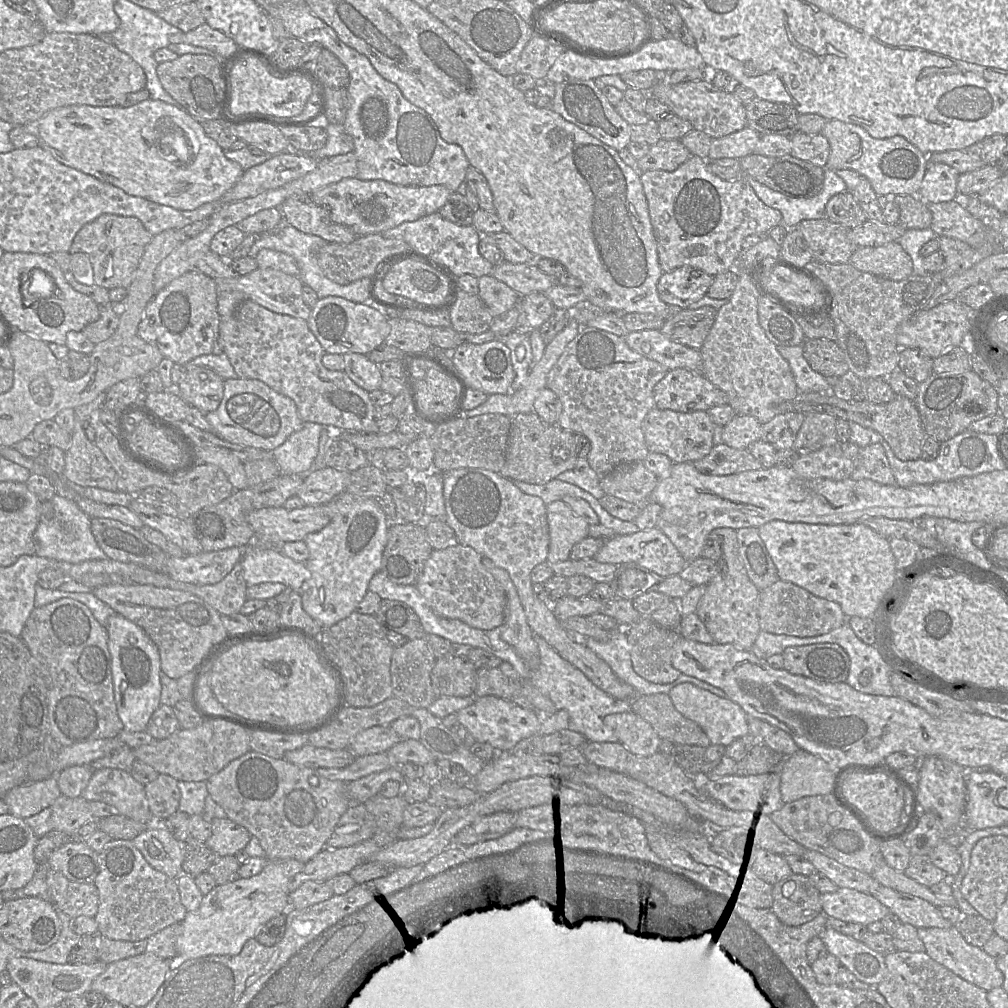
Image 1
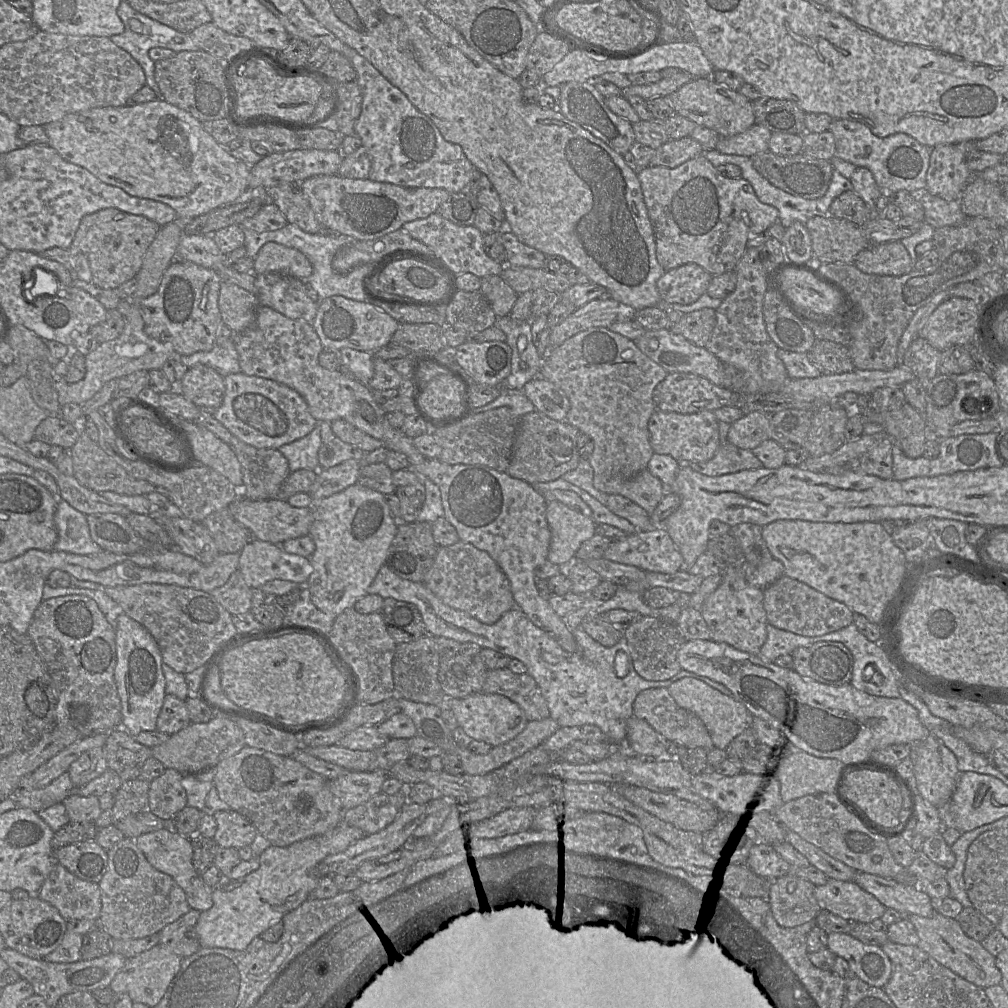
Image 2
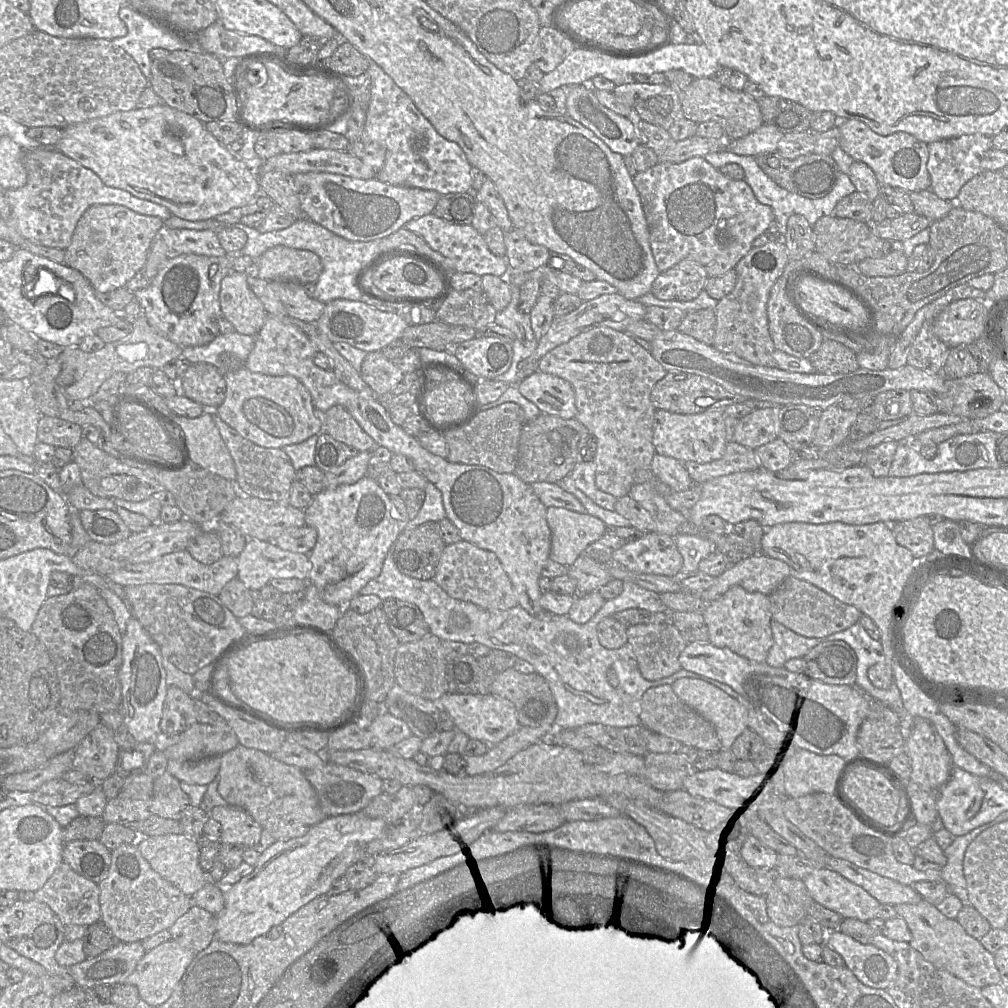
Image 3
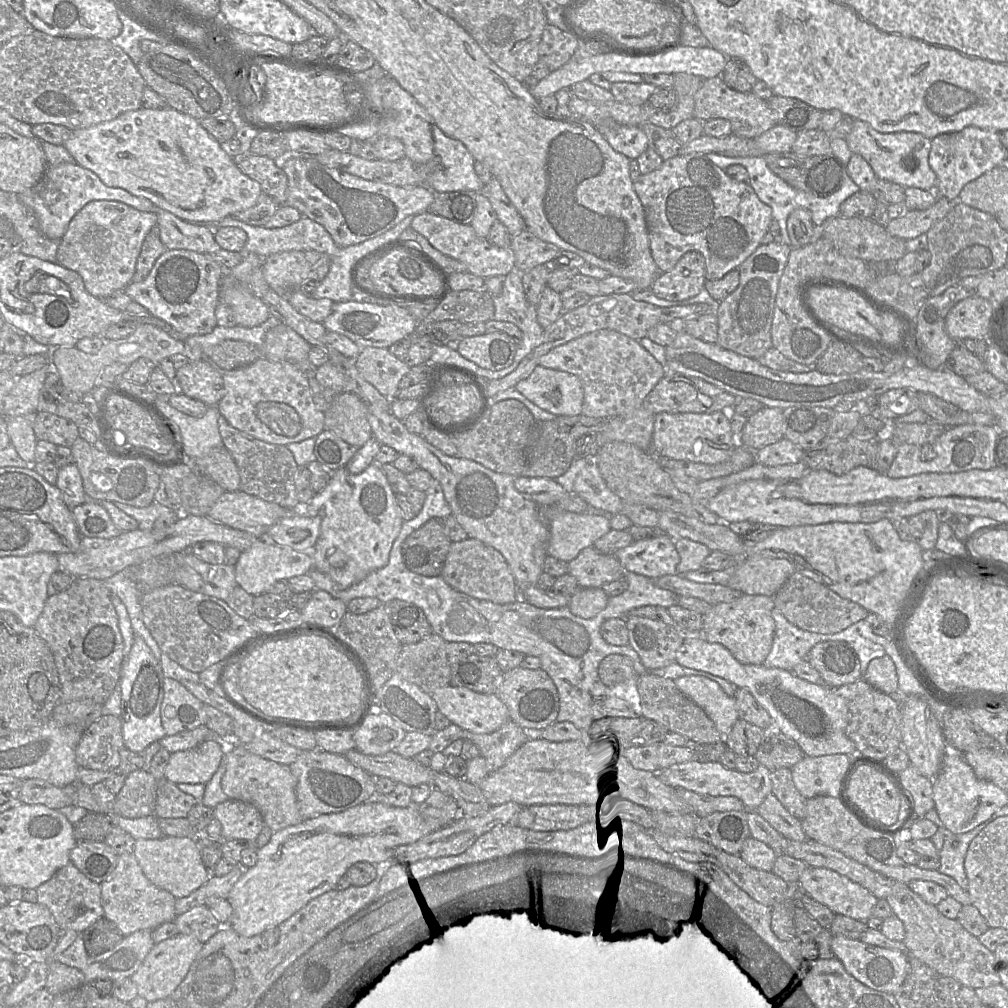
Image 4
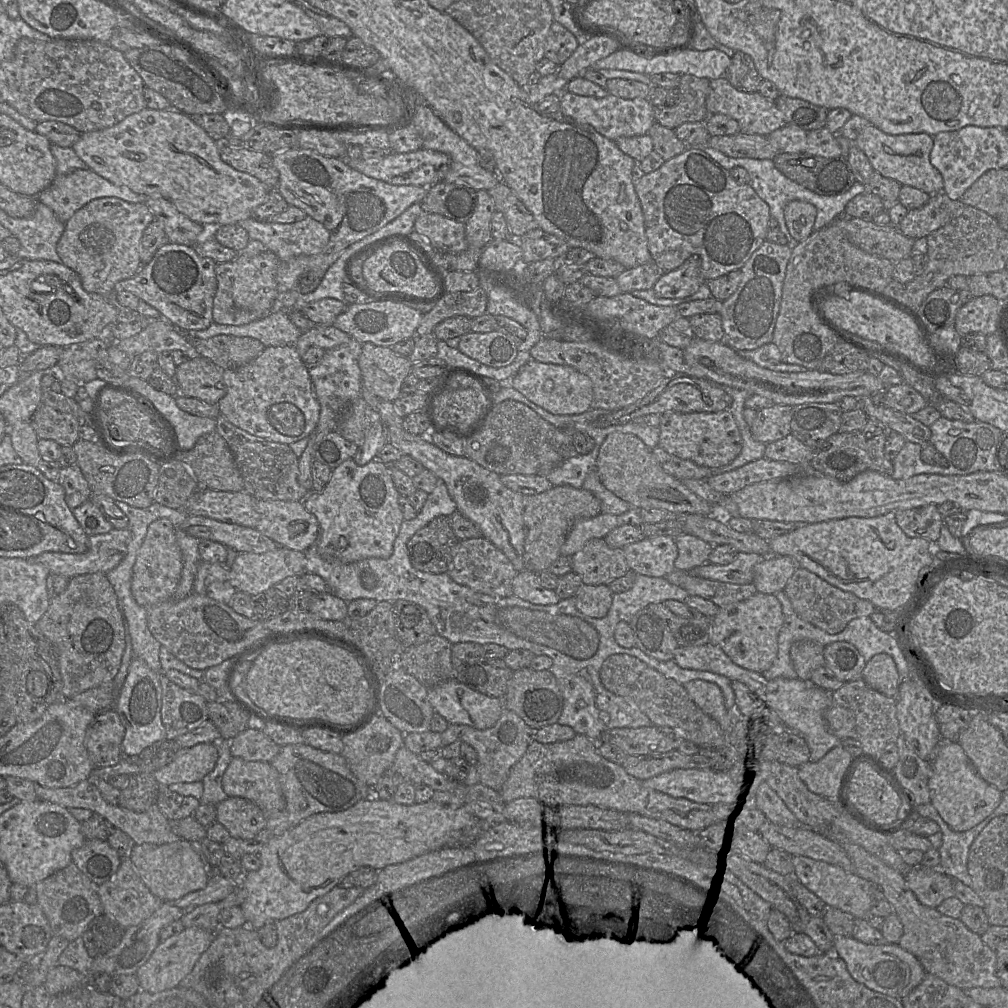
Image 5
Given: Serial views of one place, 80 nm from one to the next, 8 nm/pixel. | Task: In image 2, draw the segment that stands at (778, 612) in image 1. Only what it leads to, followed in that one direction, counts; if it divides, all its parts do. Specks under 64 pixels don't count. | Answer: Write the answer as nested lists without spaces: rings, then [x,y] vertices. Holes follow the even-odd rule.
[[[781,576],[763,589],[763,606],[770,625],[797,635],[815,637],[840,630],[854,621],[854,613],[842,602],[827,597],[807,584]]]

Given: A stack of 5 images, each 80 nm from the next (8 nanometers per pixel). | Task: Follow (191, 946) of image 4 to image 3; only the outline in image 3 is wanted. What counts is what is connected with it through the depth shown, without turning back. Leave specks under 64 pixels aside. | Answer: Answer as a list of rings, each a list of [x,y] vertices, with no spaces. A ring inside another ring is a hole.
[[[168,940],[147,951],[124,983],[137,988],[140,1000],[151,1007],[157,1007],[169,998],[194,955],[193,951],[173,940]]]

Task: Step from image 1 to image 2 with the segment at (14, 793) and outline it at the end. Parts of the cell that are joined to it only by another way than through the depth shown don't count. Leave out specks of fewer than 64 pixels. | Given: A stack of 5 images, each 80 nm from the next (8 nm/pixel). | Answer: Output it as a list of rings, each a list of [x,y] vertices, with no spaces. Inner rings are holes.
[[[65,772],[42,788],[18,789],[13,797],[18,807],[28,808],[38,813],[61,803],[69,794],[74,794],[74,787],[69,774]]]

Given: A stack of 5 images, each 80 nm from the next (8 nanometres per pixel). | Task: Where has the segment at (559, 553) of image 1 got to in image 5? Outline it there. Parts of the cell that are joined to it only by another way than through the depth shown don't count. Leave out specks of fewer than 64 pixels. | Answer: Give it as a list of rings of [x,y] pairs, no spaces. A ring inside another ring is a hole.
[[[600,513],[592,518],[578,519],[568,531],[560,548],[560,554],[571,558],[589,540],[594,538],[604,539],[616,527],[618,527],[617,516],[613,514]]]

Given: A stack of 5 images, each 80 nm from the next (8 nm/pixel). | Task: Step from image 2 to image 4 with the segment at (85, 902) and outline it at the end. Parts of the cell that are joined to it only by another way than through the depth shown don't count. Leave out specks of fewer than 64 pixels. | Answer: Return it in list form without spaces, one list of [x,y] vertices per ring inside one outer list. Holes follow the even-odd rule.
[[[71,862],[57,870],[49,880],[35,890],[37,902],[49,909],[60,930],[71,929],[82,933],[104,915],[100,884],[87,878]]]

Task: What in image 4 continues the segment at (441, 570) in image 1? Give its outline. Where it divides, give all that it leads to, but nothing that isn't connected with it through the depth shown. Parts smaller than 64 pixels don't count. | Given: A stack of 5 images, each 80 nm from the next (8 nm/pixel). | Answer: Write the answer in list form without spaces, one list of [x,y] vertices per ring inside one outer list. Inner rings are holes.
[[[474,538],[452,542],[441,576],[453,589],[479,600],[508,604],[519,599],[514,575],[503,555]]]

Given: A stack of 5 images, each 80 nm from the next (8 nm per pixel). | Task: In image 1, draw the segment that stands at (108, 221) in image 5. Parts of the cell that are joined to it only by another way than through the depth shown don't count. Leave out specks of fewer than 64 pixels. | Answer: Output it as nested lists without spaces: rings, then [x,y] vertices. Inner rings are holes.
[[[102,214],[85,224],[73,239],[69,253],[85,253],[92,265],[94,284],[108,290],[128,288],[153,235],[135,217]]]

